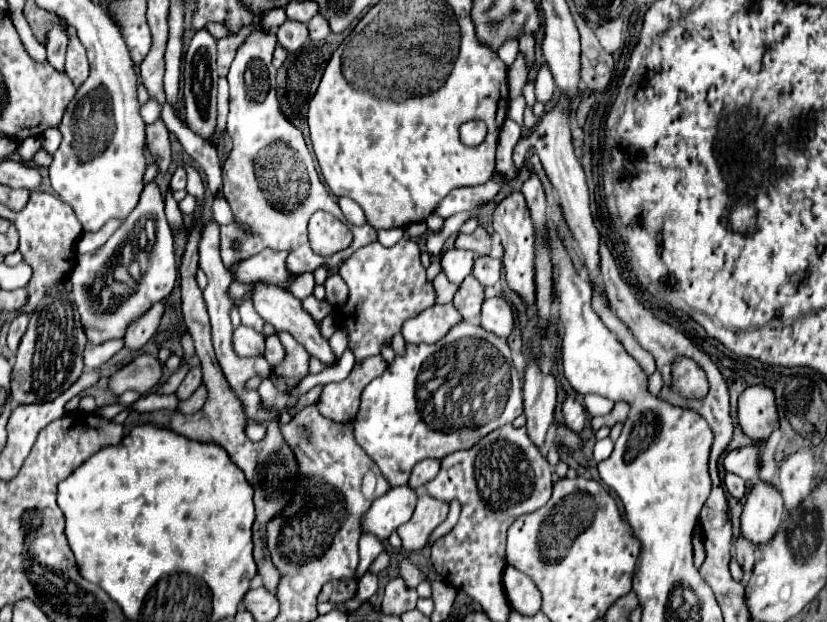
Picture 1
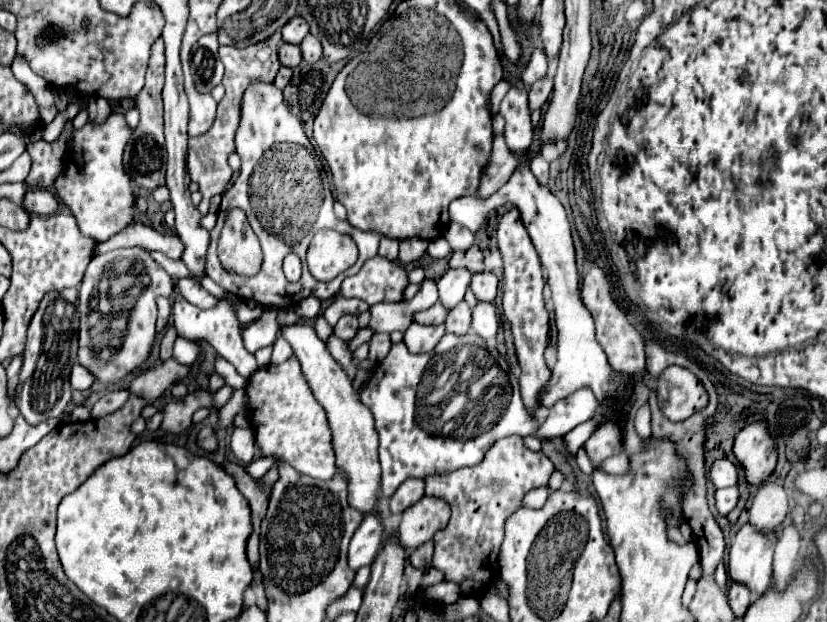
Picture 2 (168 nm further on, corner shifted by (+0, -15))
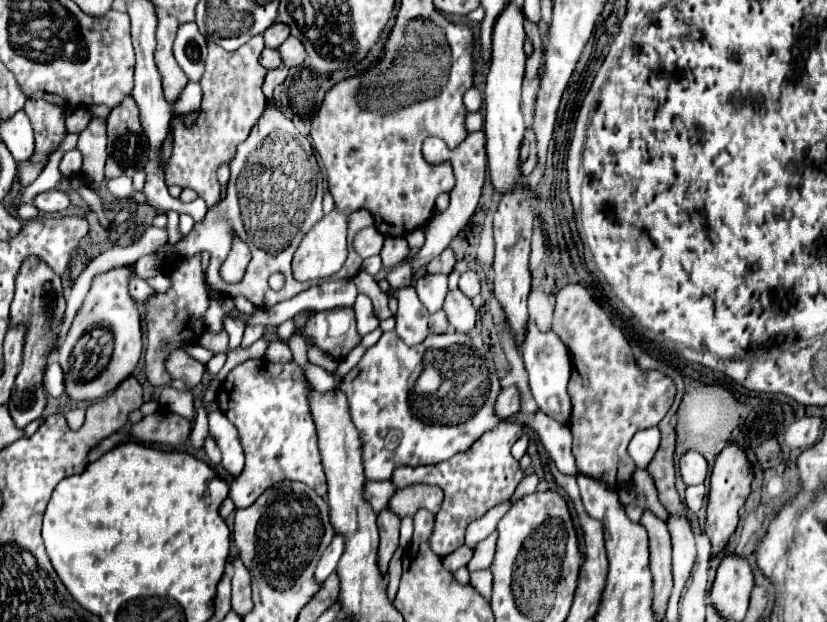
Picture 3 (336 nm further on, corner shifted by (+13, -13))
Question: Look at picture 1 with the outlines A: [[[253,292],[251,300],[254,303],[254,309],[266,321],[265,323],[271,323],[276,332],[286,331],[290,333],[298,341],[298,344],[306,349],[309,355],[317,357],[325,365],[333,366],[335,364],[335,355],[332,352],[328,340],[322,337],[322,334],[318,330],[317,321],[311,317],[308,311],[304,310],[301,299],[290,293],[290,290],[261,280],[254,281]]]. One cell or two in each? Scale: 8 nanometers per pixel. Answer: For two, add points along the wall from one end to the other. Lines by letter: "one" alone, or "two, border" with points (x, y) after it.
A: one

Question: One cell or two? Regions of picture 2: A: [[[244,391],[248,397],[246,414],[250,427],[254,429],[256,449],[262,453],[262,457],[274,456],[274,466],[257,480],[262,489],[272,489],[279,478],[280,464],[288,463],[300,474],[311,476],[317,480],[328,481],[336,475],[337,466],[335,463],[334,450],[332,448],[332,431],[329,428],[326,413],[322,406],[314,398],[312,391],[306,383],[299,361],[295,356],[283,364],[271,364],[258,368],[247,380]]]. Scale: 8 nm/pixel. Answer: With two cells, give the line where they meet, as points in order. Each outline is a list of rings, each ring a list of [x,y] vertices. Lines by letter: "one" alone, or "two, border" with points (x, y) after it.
A: one

